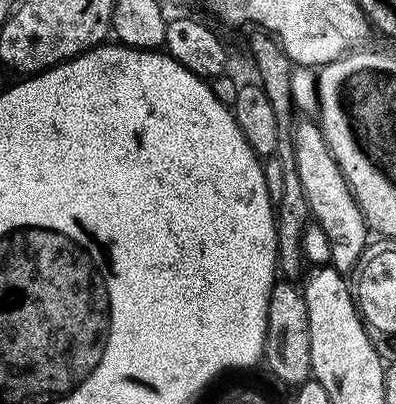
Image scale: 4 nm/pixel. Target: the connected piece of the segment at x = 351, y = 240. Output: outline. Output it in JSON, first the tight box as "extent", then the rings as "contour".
{"extent":[290,119,370,275],"contour":[[[312,119],[300,120],[295,122],[296,134],[291,134],[290,140],[298,177],[302,179],[302,189],[306,191],[308,211],[315,224],[326,231],[326,240],[330,243],[331,268],[348,275],[359,266],[360,257],[370,244],[368,220],[362,215],[360,205],[356,202],[352,188],[346,183],[334,155],[330,155],[330,147],[326,147],[319,124]]]}

